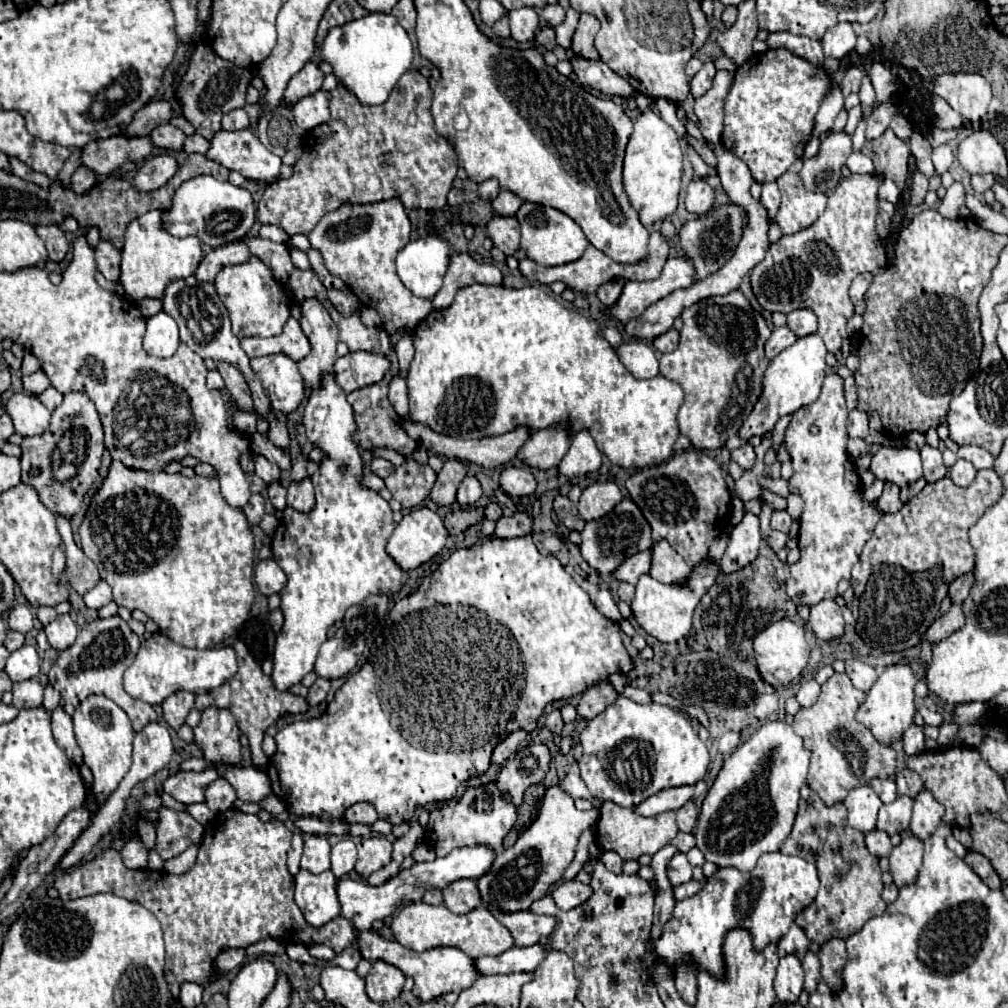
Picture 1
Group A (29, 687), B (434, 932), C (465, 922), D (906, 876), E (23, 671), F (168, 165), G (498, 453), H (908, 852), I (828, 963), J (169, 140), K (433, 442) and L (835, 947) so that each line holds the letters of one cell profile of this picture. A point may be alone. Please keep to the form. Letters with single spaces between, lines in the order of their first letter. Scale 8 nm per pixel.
A
B C
D H
E
F
G K
I L
J

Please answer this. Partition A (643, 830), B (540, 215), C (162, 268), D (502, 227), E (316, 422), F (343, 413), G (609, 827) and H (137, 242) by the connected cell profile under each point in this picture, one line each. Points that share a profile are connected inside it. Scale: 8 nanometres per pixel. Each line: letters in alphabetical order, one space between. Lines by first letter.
A G
B
C H
D
E F

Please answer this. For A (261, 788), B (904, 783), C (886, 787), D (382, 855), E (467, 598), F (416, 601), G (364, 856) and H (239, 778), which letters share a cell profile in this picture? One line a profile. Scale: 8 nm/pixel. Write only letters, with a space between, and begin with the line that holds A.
A H
B
C
D G
E F

